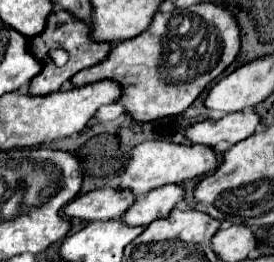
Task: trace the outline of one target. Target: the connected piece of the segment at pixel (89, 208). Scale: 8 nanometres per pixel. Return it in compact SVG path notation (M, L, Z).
M117 188L91 190L69 202L65 206L65 214L69 218L81 218L87 222L119 220L123 218L127 208L135 202L135 198L137 196L131 190L117 190Z

